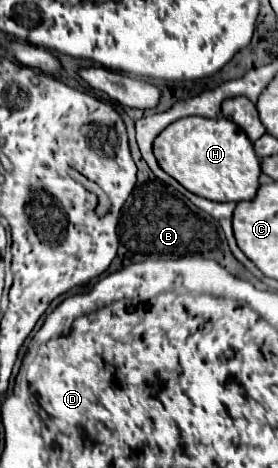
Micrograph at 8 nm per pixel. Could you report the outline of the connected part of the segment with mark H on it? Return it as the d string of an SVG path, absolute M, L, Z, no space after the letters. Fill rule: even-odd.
M186 117L174 121L170 127L166 127L154 141L154 155L158 159L158 165L174 177L180 185L184 185L194 195L200 195L204 199L212 201L250 201L256 197L258 191L258 177L260 177L260 159L254 153L252 141L234 125L230 119L216 117L216 119L204 119L204 117Z

